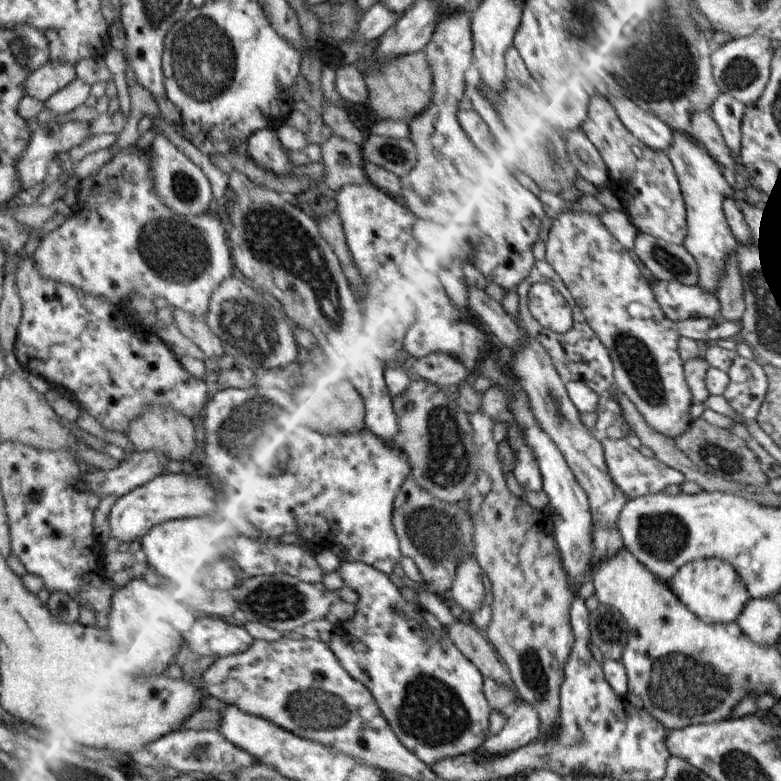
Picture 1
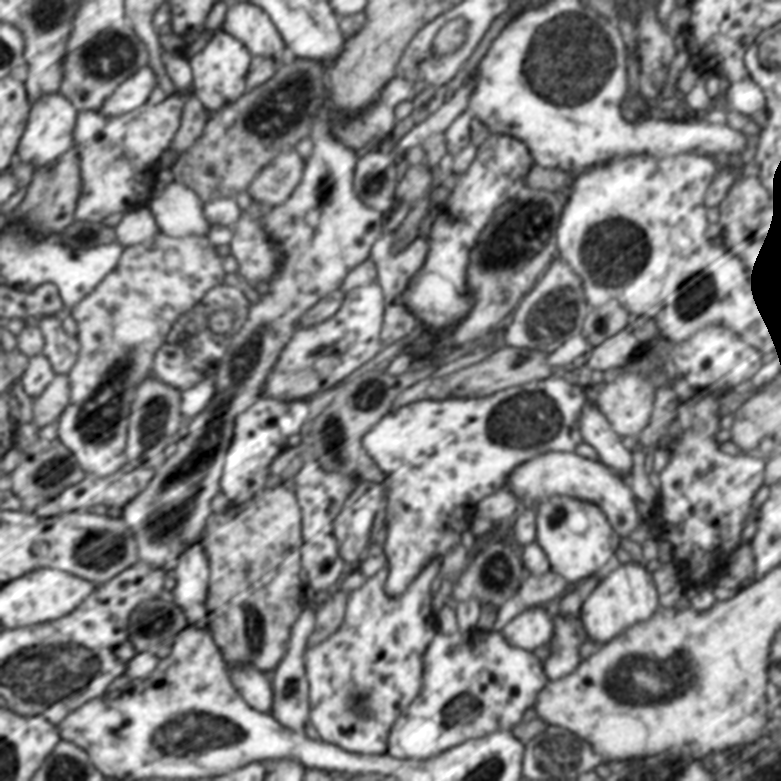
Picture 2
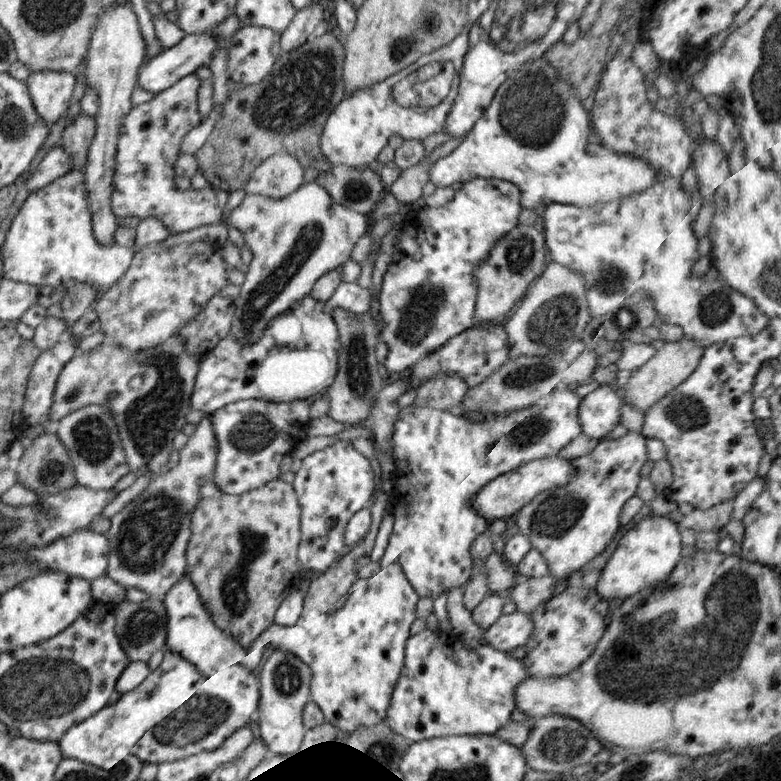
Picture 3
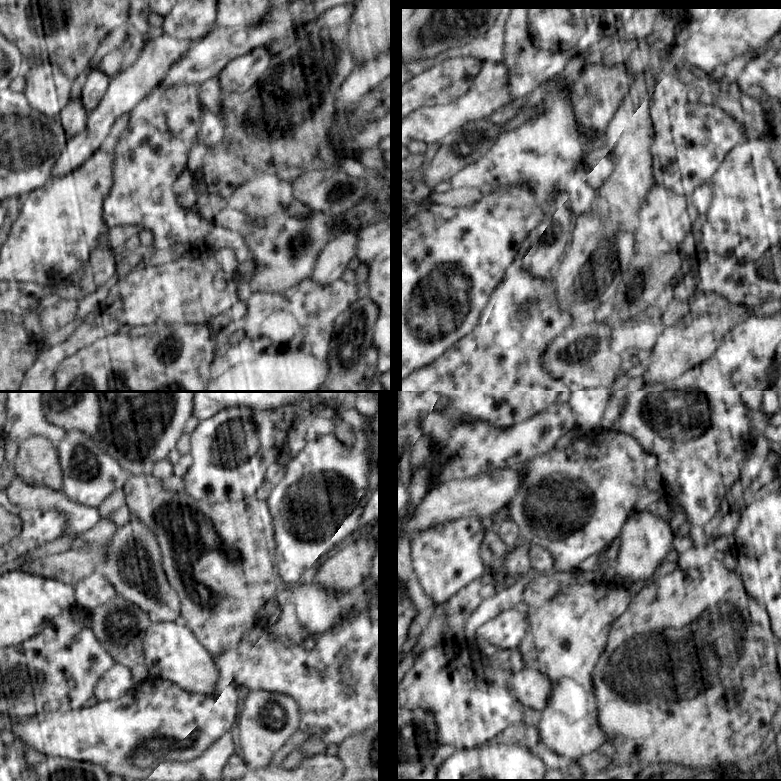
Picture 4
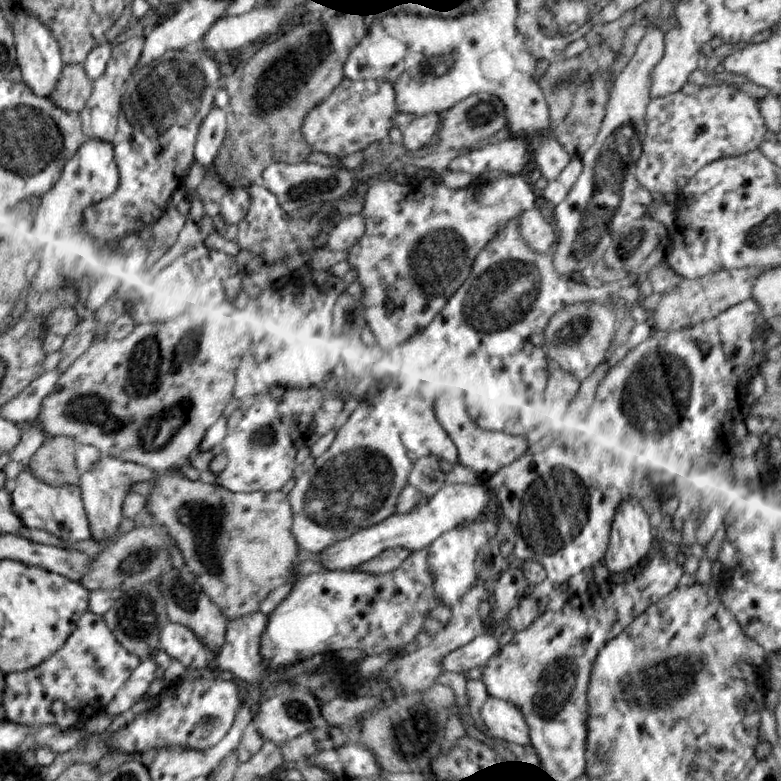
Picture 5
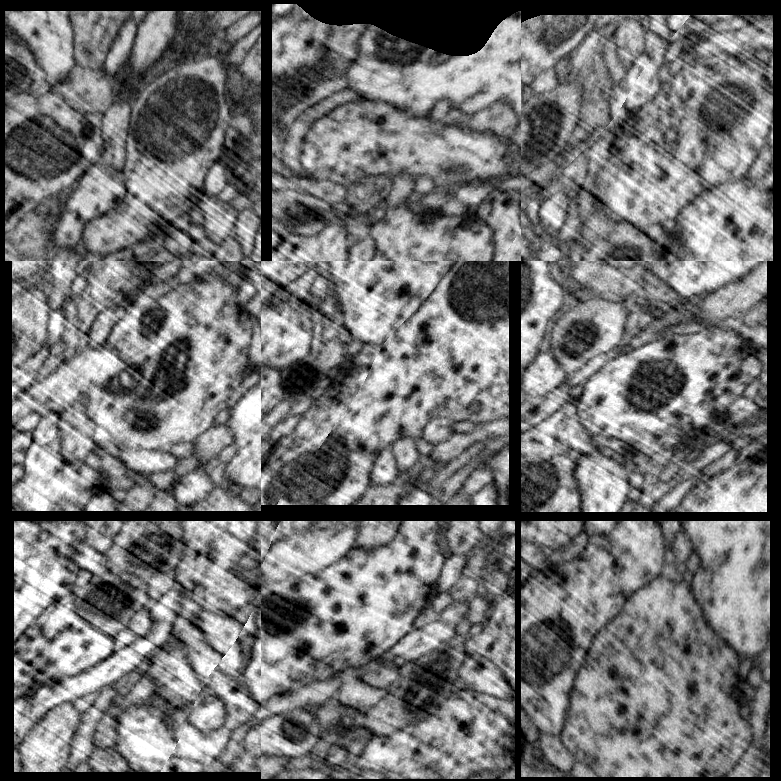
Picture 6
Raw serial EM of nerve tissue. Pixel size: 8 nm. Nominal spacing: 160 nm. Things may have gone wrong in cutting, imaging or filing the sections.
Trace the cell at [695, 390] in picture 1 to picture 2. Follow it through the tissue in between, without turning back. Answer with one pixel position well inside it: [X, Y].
[60, 347]

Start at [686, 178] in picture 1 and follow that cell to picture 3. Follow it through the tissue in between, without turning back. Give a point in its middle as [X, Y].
[51, 92]

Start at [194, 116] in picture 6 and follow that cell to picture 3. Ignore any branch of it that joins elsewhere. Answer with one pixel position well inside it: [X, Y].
[149, 145]

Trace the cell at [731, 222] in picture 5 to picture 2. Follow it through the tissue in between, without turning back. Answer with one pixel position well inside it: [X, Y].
[754, 226]

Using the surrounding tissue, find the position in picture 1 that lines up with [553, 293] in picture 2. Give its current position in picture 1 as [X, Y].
[240, 290]

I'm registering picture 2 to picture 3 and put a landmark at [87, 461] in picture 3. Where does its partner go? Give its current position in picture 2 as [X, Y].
[93, 458]

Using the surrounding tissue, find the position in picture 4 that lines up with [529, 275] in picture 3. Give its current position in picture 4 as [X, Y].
[556, 253]

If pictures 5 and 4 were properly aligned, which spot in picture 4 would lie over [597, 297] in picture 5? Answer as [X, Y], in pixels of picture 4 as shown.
[614, 316]

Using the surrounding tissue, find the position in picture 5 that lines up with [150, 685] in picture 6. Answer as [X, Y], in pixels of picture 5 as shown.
[170, 690]

